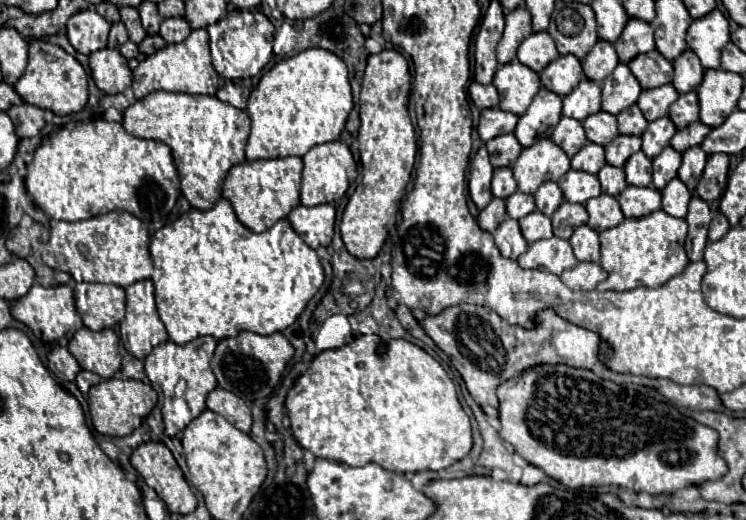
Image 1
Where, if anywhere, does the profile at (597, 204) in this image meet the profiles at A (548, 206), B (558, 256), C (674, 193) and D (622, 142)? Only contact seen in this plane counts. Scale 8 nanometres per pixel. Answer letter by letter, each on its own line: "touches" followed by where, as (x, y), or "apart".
A: apart
B: apart
C: apart
D: apart

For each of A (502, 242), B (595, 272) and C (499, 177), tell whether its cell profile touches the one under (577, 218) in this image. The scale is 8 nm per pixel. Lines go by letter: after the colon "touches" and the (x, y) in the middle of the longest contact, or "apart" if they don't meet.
A: apart
B: apart
C: apart

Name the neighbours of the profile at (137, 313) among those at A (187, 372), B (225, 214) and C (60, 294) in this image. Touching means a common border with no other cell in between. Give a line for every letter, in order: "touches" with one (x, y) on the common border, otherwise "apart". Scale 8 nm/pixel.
A: touches (155, 346)
B: touches (157, 311)
C: apart

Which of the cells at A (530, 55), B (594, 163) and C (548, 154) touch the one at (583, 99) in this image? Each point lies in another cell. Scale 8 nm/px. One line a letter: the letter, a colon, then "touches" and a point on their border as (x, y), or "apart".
A: apart
B: apart
C: apart

